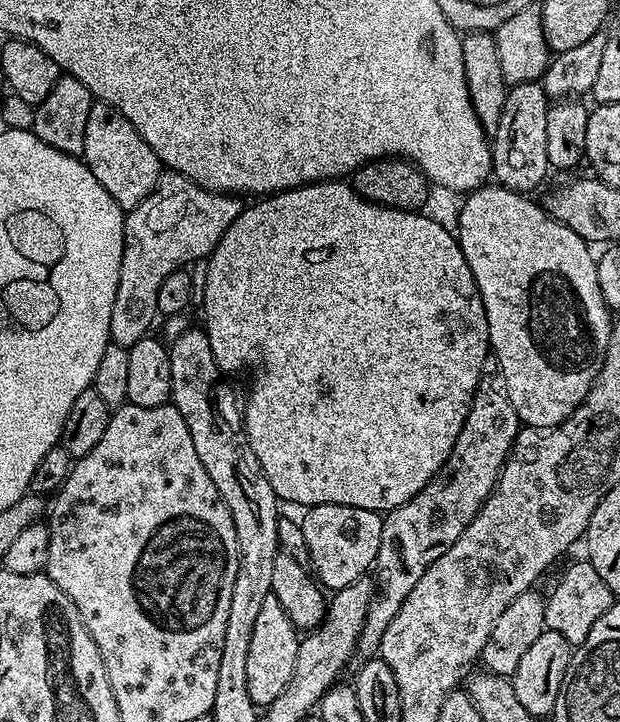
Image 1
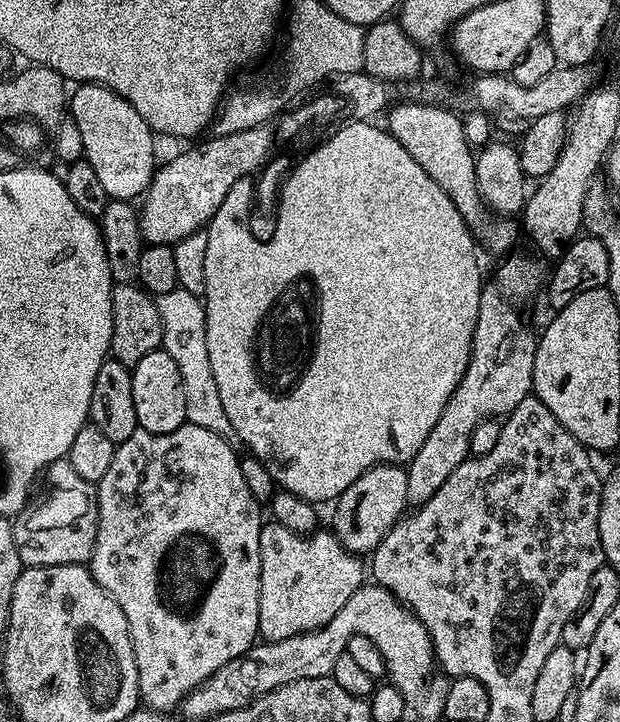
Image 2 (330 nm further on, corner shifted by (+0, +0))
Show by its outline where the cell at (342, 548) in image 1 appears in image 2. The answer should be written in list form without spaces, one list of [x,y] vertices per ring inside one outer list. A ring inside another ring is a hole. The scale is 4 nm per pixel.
[[[375,464],[372,468],[367,468],[350,486],[346,486],[344,491],[336,501],[332,512],[331,531],[336,533],[338,542],[353,554],[370,554],[386,538],[386,534],[405,515],[404,508],[409,507],[406,498],[406,478],[408,477],[407,467],[398,464]]]

